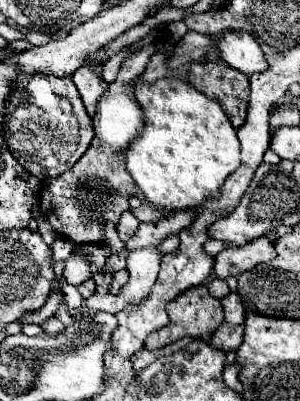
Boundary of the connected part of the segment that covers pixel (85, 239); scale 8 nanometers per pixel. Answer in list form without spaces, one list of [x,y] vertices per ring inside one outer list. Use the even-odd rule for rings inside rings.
[[[149,44],[145,48],[141,48],[139,52],[135,52],[131,58],[127,58],[115,78],[113,84],[109,84],[109,92],[105,92],[105,96],[99,100],[97,106],[97,114],[93,116],[93,126],[95,126],[95,138],[91,142],[91,146],[87,148],[87,152],[79,158],[79,162],[69,168],[67,172],[63,172],[57,178],[51,178],[49,182],[43,180],[43,190],[41,190],[41,214],[45,220],[51,222],[51,226],[55,228],[55,232],[63,238],[69,238],[75,244],[95,244],[99,240],[105,240],[105,232],[103,232],[103,222],[109,220],[113,224],[119,222],[119,216],[129,210],[127,198],[131,194],[135,194],[135,182],[131,180],[129,172],[123,168],[123,152],[129,148],[131,140],[143,130],[143,110],[135,100],[135,92],[131,92],[131,88],[135,86],[135,80],[139,80],[141,72],[145,70],[149,58],[155,54],[155,44]]]

